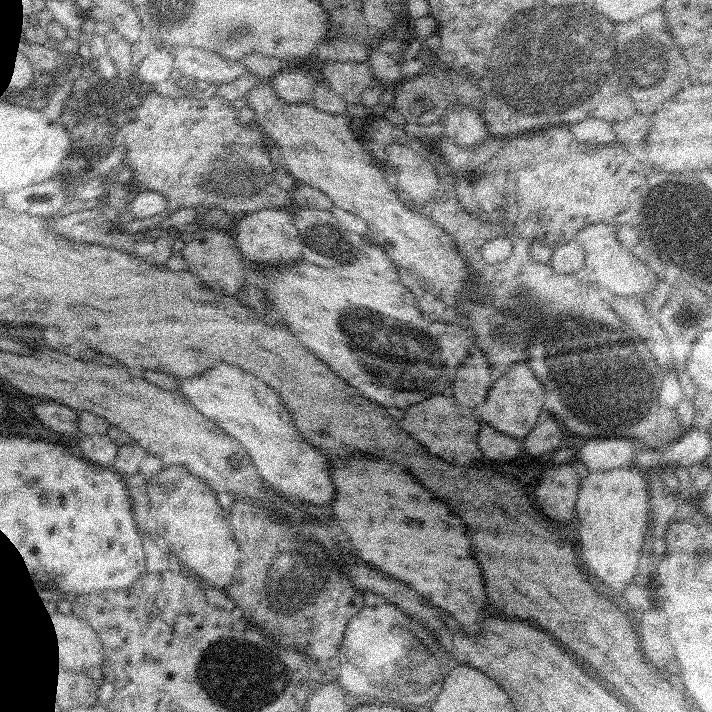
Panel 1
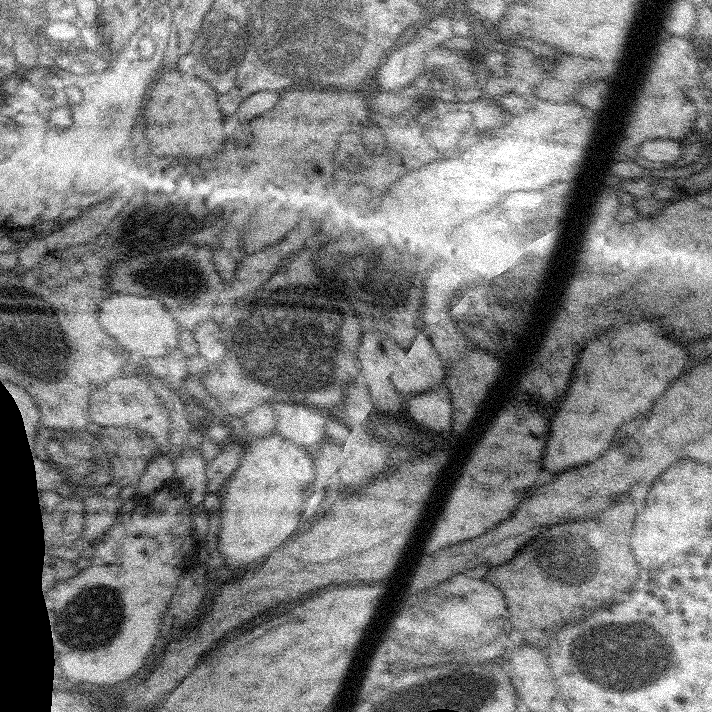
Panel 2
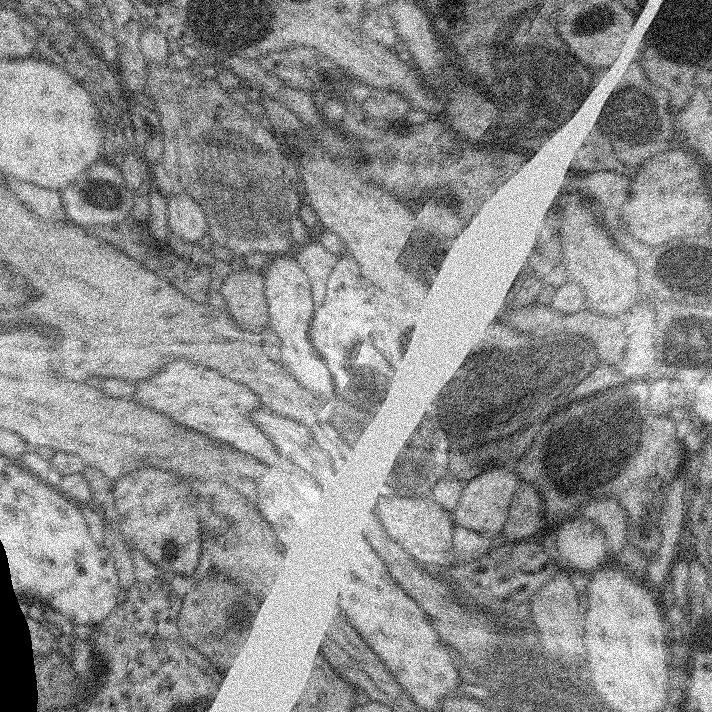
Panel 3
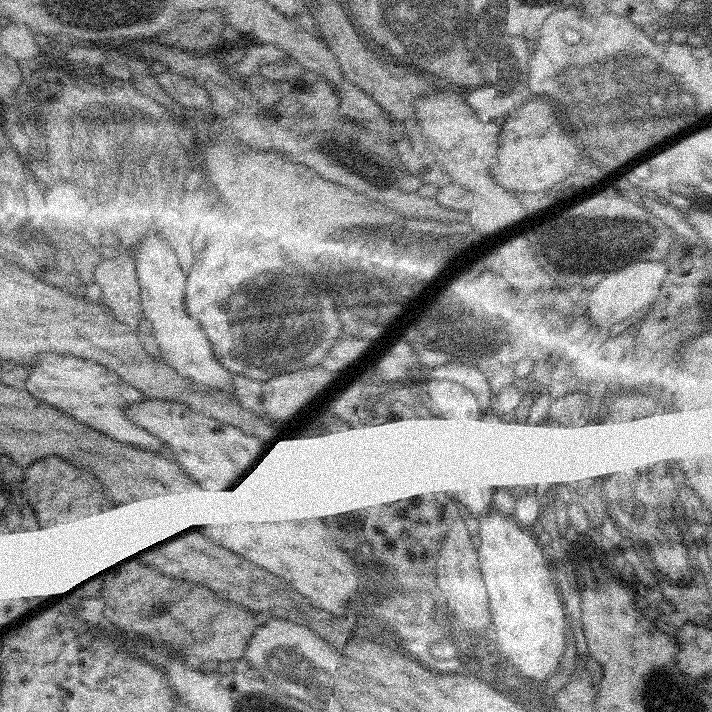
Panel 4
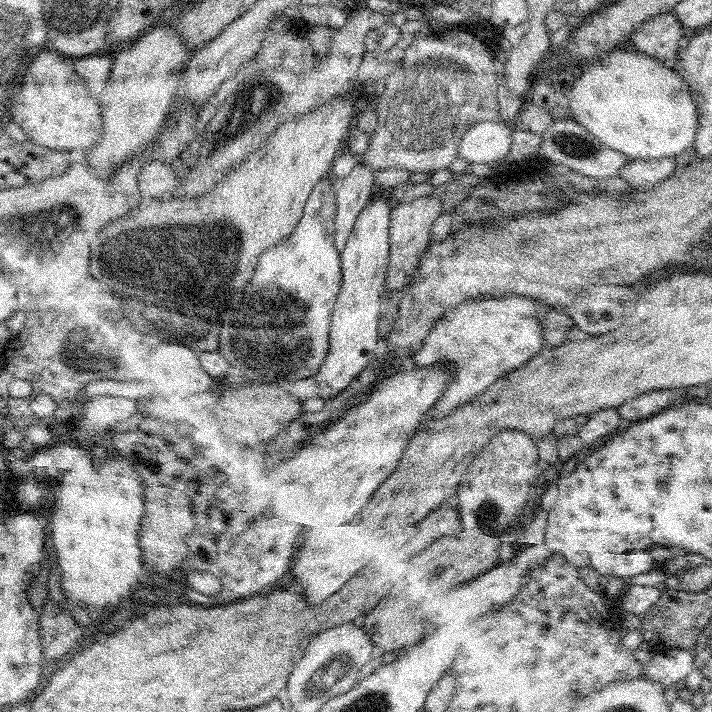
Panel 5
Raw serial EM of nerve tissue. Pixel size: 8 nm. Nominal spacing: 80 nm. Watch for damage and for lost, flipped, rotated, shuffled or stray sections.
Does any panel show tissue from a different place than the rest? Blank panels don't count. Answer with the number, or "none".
none

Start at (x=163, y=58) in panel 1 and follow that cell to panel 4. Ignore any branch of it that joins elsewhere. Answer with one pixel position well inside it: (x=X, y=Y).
(x=15, y=41)

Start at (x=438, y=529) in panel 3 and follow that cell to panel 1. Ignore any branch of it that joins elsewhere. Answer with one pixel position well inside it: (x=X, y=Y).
(x=445, y=427)

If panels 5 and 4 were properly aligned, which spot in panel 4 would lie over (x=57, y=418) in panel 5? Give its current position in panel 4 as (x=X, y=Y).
(x=494, y=417)

